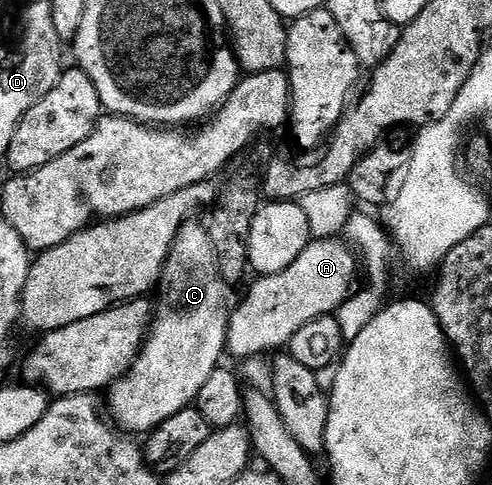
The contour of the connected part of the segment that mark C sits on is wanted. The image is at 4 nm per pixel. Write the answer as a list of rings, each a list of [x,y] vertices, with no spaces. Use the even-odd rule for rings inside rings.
[[[194,219],[186,222],[175,235],[170,254],[163,263],[162,278],[156,290],[158,305],[156,301],[146,340],[130,370],[108,390],[109,420],[119,430],[130,435],[138,435],[134,433],[149,435],[156,427],[160,427],[160,423],[164,423],[164,419],[172,419],[172,415],[191,408],[198,400],[200,387],[204,387],[204,382],[212,376],[212,371],[216,371],[223,364],[224,330],[228,320],[228,308],[226,309],[228,286],[218,270],[207,226],[197,223],[198,221]]]

